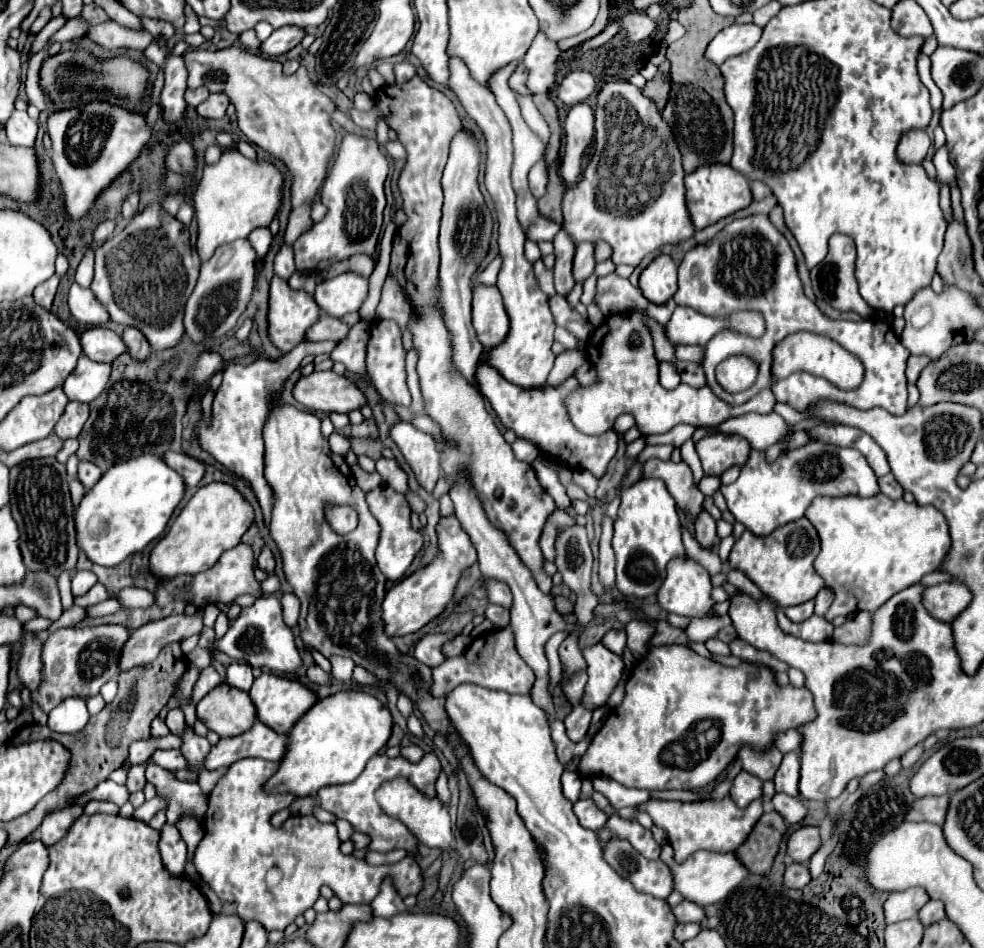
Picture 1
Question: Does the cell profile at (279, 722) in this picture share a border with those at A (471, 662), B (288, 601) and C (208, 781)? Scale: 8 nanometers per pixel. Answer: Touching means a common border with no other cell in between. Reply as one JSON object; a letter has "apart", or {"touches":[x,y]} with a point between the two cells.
{"A":"apart","B":"apart","C":"apart"}

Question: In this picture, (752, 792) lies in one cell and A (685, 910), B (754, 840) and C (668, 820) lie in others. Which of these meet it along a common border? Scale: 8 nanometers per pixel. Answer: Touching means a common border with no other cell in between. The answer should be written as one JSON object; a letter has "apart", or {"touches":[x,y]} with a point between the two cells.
{"A":"apart","B":"apart","C":{"touches":[741,807]}}

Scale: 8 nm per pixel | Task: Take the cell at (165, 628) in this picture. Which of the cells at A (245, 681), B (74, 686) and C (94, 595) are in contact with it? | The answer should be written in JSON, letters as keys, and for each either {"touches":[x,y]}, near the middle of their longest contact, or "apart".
{"A":"apart","B":{"touches":[119,651]},"C":"apart"}

